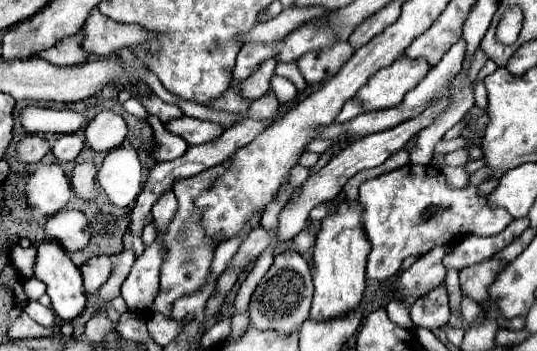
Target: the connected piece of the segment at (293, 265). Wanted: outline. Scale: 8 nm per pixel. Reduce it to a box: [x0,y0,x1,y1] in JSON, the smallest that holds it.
[249,251,313,333]

